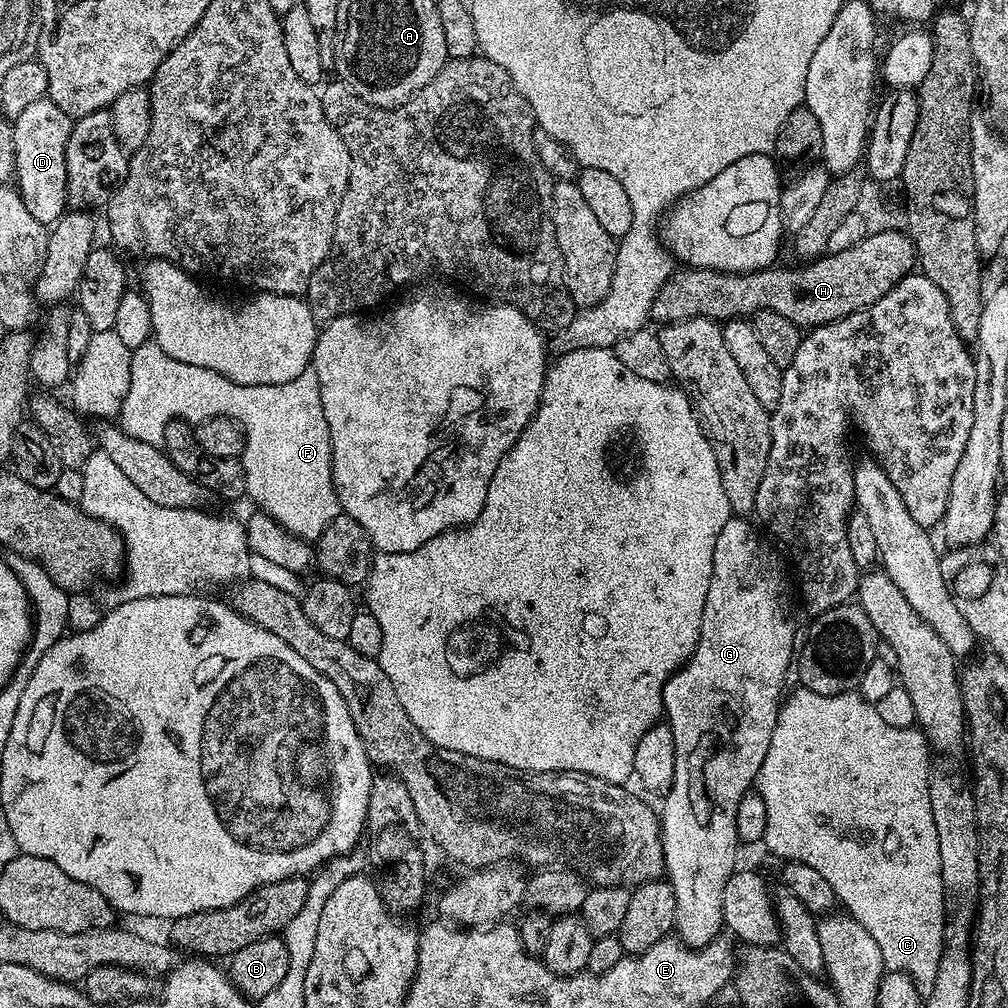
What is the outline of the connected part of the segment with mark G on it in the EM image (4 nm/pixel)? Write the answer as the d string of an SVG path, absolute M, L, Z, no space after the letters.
M733 518L722 526L722 534L718 534L718 542L714 542L714 566L710 574L710 590L706 590L706 606L700 619L700 637L696 649L690 659L666 682L664 687L664 710L668 728L673 734L674 742L674 774L673 782L663 793L664 805L658 808L660 817L660 841L664 847L665 861L672 860L732 860L736 856L736 815L738 802L756 783L756 776L762 770L762 762L770 750L770 738L774 734L776 719L780 713L784 679L790 676L790 665L794 660L794 644L792 648L792 608L788 605L788 584L784 581L784 564L780 556L747 524L747 519Z

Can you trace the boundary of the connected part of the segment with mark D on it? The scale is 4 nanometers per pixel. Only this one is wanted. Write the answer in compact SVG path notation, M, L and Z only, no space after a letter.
M47 98L33 102L11 121L11 159L16 159L15 187L20 193L26 210L46 226L51 226L68 208L66 146L70 139L73 117L68 116Z

